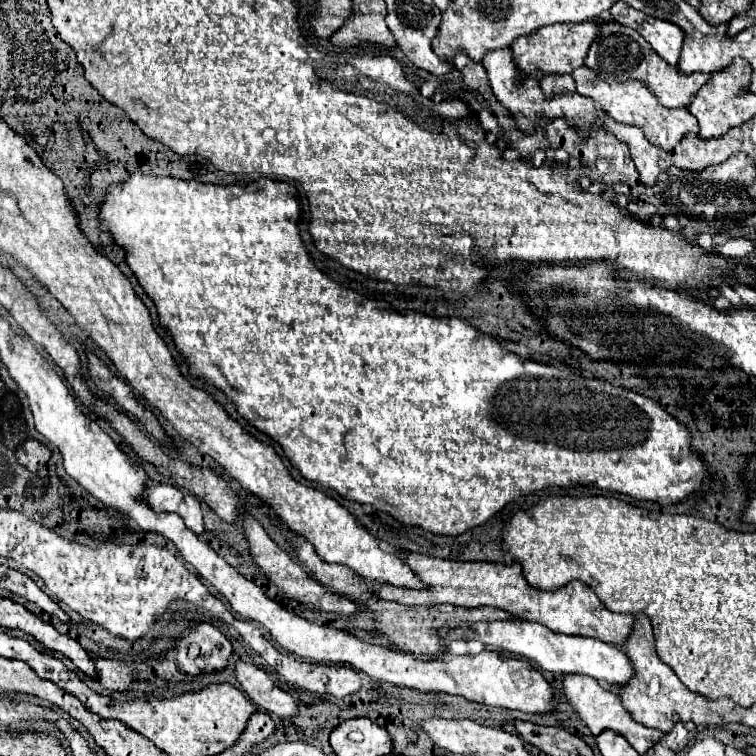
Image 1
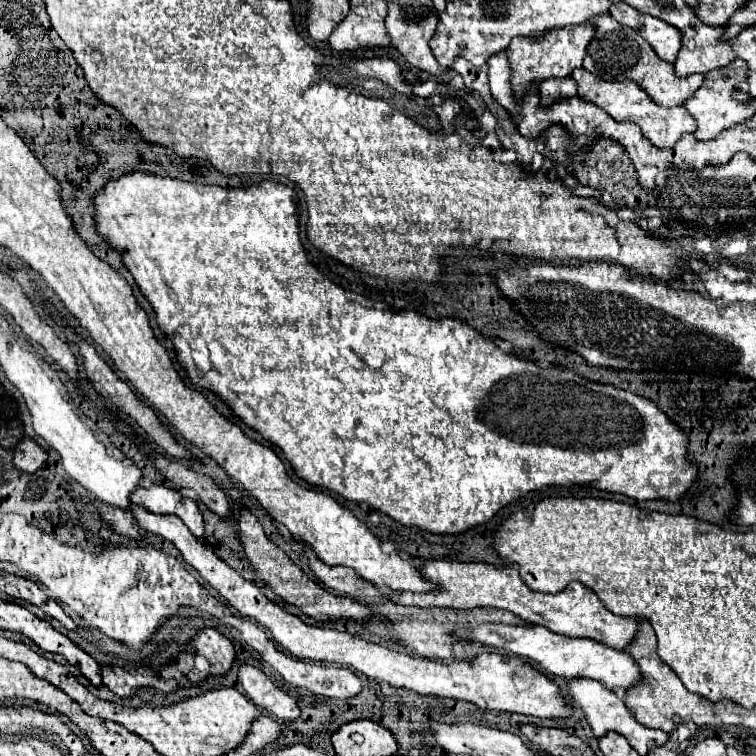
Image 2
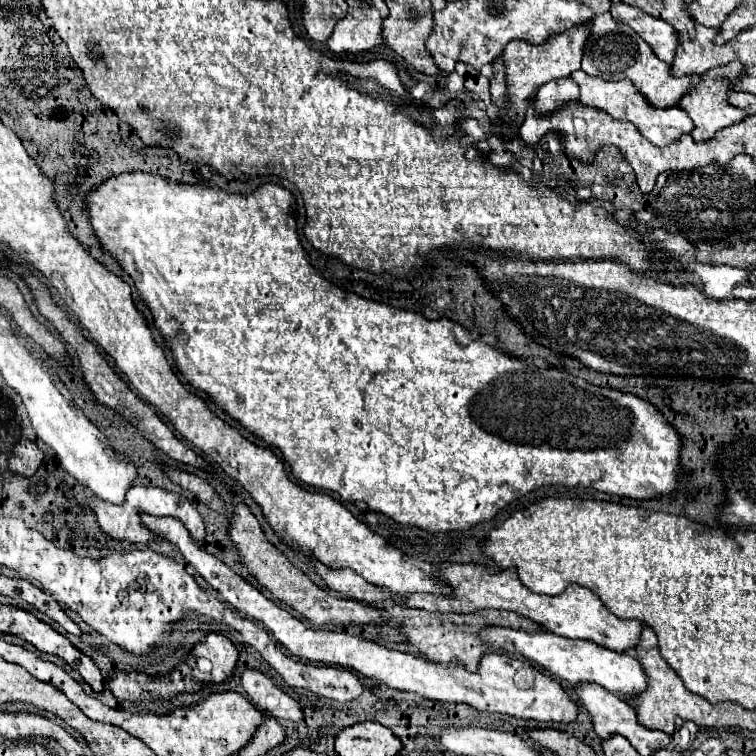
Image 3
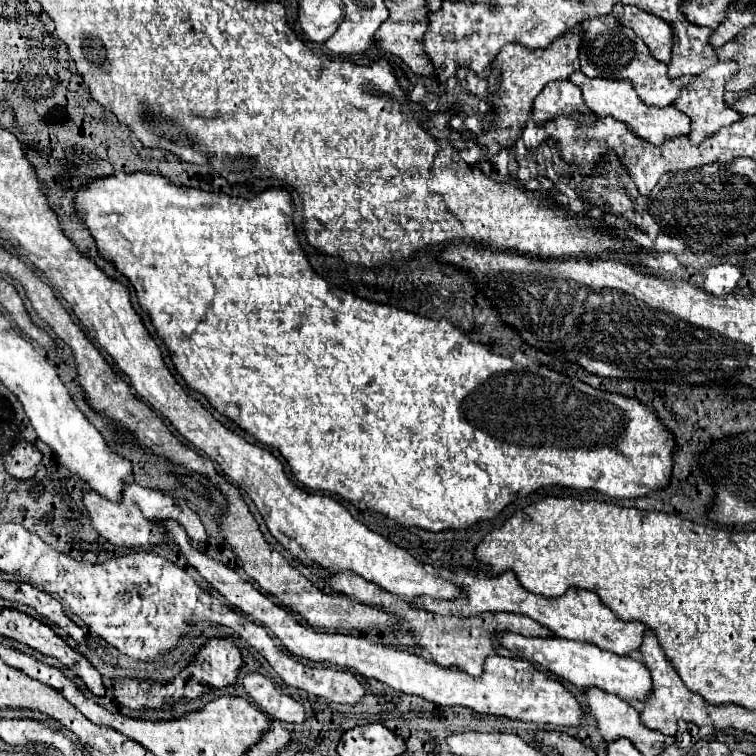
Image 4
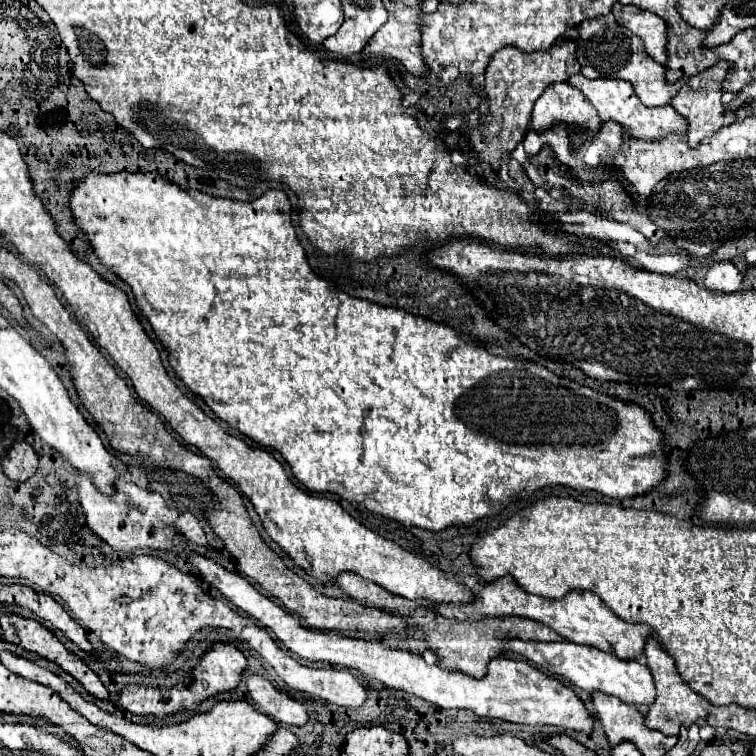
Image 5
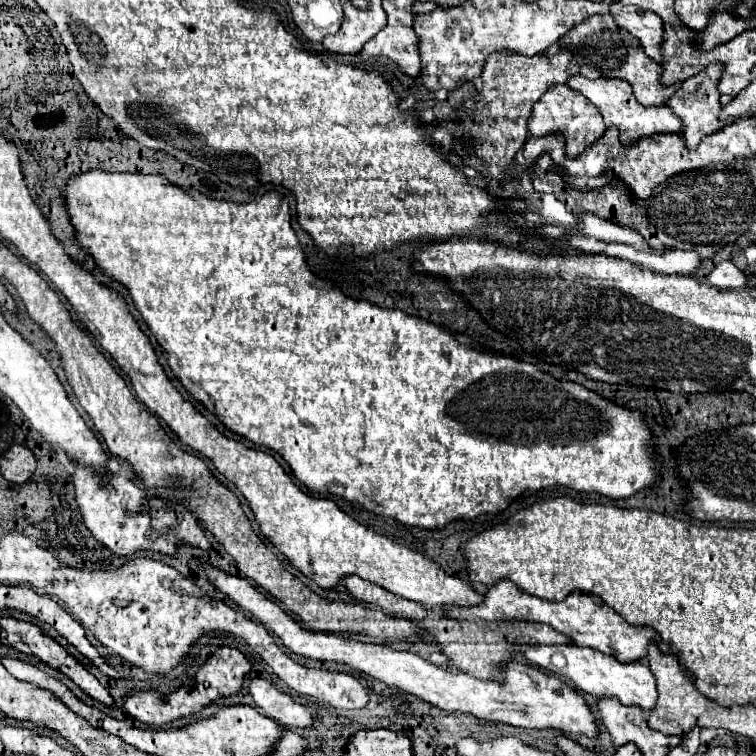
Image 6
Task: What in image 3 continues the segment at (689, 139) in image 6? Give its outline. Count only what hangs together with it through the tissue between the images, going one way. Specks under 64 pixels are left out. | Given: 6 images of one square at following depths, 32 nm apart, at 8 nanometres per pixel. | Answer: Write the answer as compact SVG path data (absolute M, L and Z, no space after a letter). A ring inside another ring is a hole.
M732 60L730 64L726 66L718 66L718 68L712 68L708 72L702 74L702 82L692 88L682 100L680 100L680 108L684 108L688 112L688 116L694 120L694 130L692 130L692 136L696 142L704 142L704 140L710 140L712 136L716 136L716 132L720 132L722 128L728 128L740 120L744 120L746 116L750 116L750 112L746 108L738 108L738 106L732 106L728 102L728 94L732 90L732 84L736 84L736 80L740 80L740 76L744 74L744 66L738 62L738 60Z

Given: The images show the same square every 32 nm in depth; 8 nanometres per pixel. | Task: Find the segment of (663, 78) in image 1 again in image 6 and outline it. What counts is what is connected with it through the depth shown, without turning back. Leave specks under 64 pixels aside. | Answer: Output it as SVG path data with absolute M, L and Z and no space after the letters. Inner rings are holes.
M610 14L590 16L588 20L580 22L576 28L572 28L572 32L568 32L560 40L560 44L574 48L572 54L574 54L574 60L580 64L582 76L586 76L586 78L602 76L602 78L626 80L626 82L630 82L638 102L644 106L662 106L676 92L676 84L672 84L672 86L660 84L662 66L656 64L654 60L648 60L648 56L644 56L644 52L640 52L640 42L630 32L616 26L616 22L612 20Z

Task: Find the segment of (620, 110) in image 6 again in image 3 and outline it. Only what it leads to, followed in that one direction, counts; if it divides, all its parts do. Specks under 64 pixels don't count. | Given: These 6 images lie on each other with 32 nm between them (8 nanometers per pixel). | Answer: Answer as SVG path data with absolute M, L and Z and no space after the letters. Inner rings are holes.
M582 70L572 72L572 80L580 86L580 100L584 100L586 106L594 106L598 110L608 112L616 120L626 120L632 122L644 138L648 138L654 146L668 146L674 140L678 140L682 134L692 132L692 118L686 116L686 112L680 106L672 108L656 108L644 96L640 96L638 88L630 80L620 80L620 82L606 82L596 76L588 76Z

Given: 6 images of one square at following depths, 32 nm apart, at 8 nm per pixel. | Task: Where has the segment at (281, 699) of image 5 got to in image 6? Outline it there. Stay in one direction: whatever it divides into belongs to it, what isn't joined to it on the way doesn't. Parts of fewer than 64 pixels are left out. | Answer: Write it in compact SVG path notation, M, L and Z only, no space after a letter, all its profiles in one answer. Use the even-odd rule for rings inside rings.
M256 676L250 678L248 690L258 706L258 710L272 718L274 722L282 726L292 726L292 728L306 728L312 724L312 716L304 704L294 702L288 694L276 690L268 680Z

